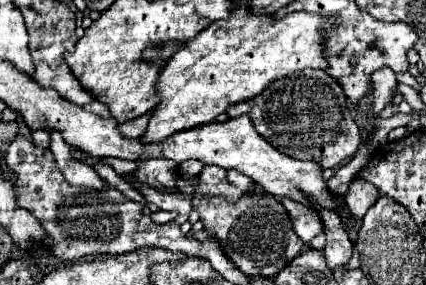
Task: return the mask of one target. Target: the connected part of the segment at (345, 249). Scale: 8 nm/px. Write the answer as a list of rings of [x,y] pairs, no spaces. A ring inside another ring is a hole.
[[[320,210],[318,216],[324,224],[324,234],[326,234],[326,246],[322,250],[326,256],[326,264],[330,268],[344,266],[352,256],[352,242],[344,230],[344,224],[342,224],[338,212],[336,210]]]

